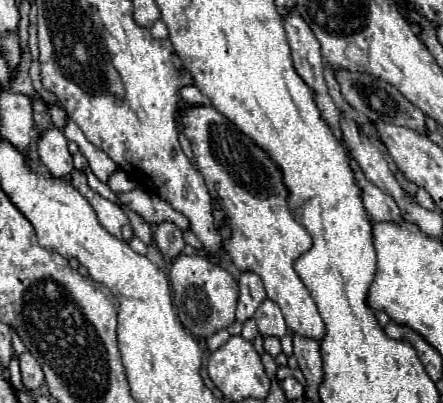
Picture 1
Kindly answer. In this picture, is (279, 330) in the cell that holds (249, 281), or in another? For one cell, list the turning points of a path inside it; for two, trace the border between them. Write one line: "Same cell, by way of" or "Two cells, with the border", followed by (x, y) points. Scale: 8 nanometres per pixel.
Two cells, with the border (253, 318), (255, 316), (256, 310), (260, 307), (260, 304), (262, 304), (262, 302), (267, 297)

